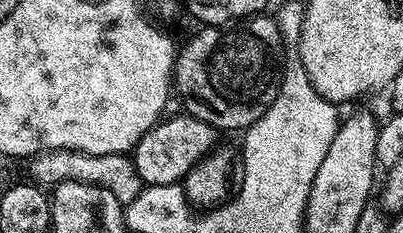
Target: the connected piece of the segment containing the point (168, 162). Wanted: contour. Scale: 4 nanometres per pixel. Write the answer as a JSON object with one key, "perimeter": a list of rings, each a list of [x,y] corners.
{"perimeter":[[[170,115],[159,120],[157,125],[153,125],[138,140],[132,150],[139,179],[146,185],[179,184],[186,178],[193,165],[215,148],[214,136],[216,136],[216,130],[213,125],[189,115]]]}

